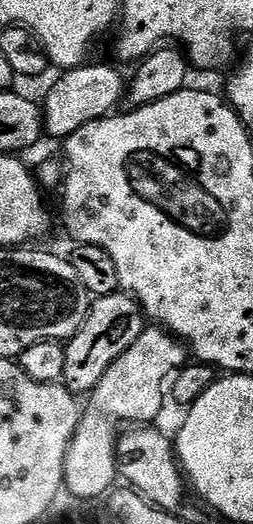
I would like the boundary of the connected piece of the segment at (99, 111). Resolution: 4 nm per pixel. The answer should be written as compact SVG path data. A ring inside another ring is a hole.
M85 62L79 68L69 68L59 73L60 77L52 84L52 89L48 92L48 97L42 100L44 109L44 130L49 137L60 136L66 138L74 134L74 130L82 130L95 120L102 120L106 116L111 116L117 111L116 103L120 104L125 99L126 80L119 76L114 69L108 64L92 64Z

